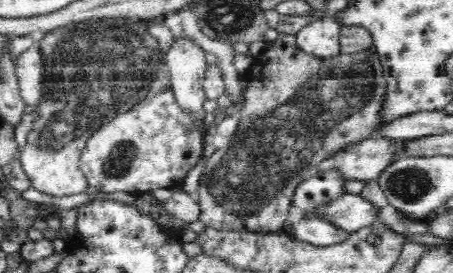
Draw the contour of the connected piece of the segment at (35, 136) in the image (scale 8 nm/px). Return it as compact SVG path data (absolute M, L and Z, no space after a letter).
M115 16L83 19L78 24L68 23L43 34L38 45L40 57L43 58L43 98L34 108L38 118L20 152L22 170L32 183L32 188L50 196L80 194L88 188L89 184L79 167L89 136L118 114L144 101L150 93L150 82L156 69L166 62L164 52L160 53L160 47L150 35L150 26L154 26L150 18Z

